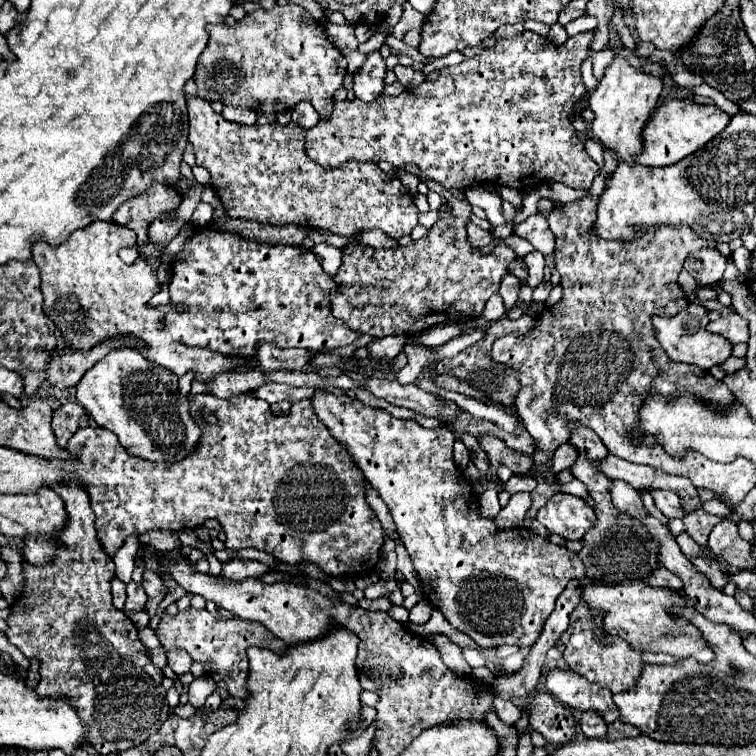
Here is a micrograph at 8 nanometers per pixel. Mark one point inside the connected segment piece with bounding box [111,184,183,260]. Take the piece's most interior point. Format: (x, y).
(161, 199)

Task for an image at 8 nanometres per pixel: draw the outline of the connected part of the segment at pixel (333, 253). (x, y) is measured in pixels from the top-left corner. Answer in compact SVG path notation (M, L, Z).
M317 244L313 248L317 260L321 262L323 270L339 270L341 266L341 250L331 244Z

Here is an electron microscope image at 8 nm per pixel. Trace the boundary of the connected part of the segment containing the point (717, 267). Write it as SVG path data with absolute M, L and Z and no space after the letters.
M707 248L707 250L691 252L683 268L697 280L699 286L709 286L721 280L725 272L725 264L727 264L727 258L723 258L719 250Z

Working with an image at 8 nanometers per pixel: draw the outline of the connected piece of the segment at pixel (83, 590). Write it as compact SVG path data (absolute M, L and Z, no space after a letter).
M57 480L47 484L61 498L67 508L67 524L63 532L59 532L55 556L51 564L33 566L23 562L25 586L11 606L11 614L7 616L5 636L11 644L15 644L29 660L39 660L41 682L35 690L39 698L65 698L75 704L79 718L89 726L89 734L85 744L93 746L97 754L123 752L127 748L143 744L151 734L155 734L163 720L169 718L171 708L165 700L165 688L161 684L163 672L153 666L147 648L139 642L137 628L123 612L115 610L111 604L111 580L115 576L113 560L103 552L97 530L95 530L95 514L89 506L89 494L79 480Z

